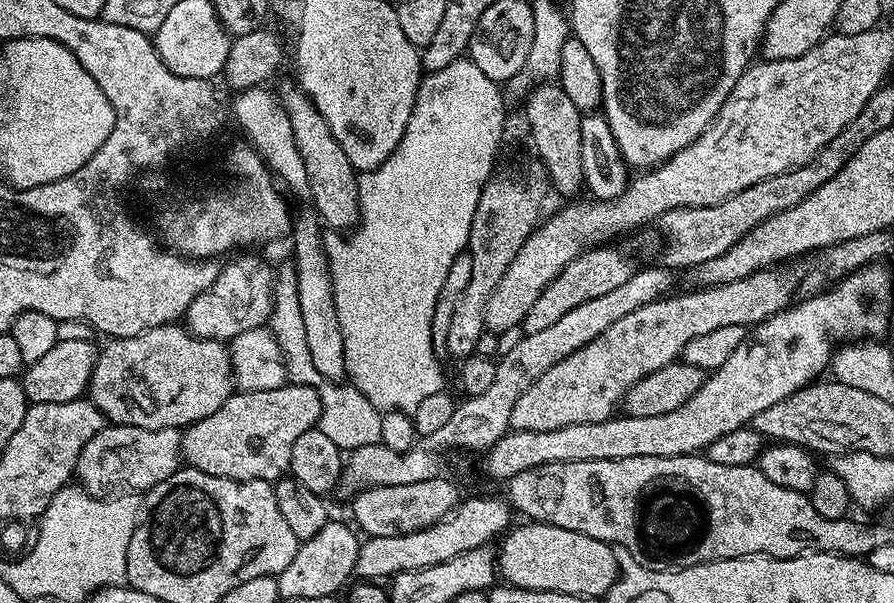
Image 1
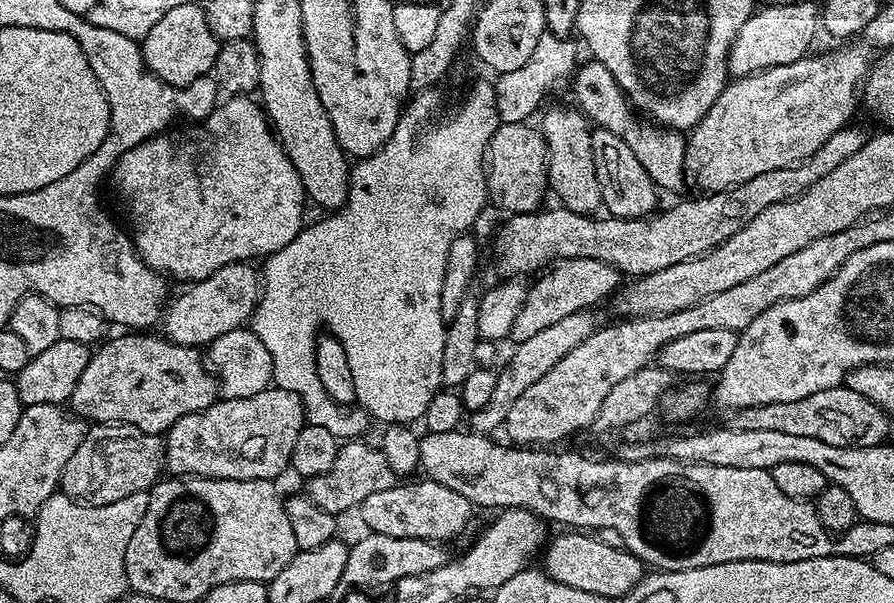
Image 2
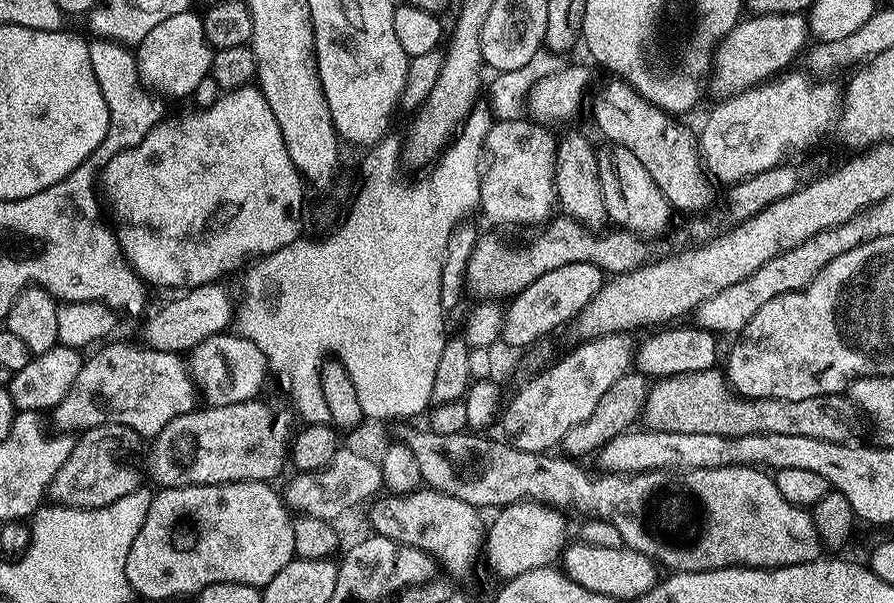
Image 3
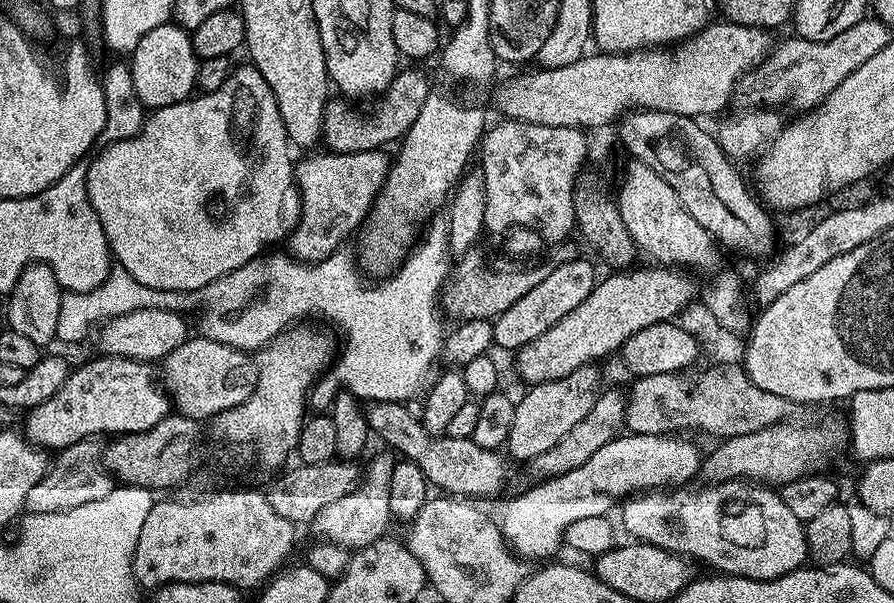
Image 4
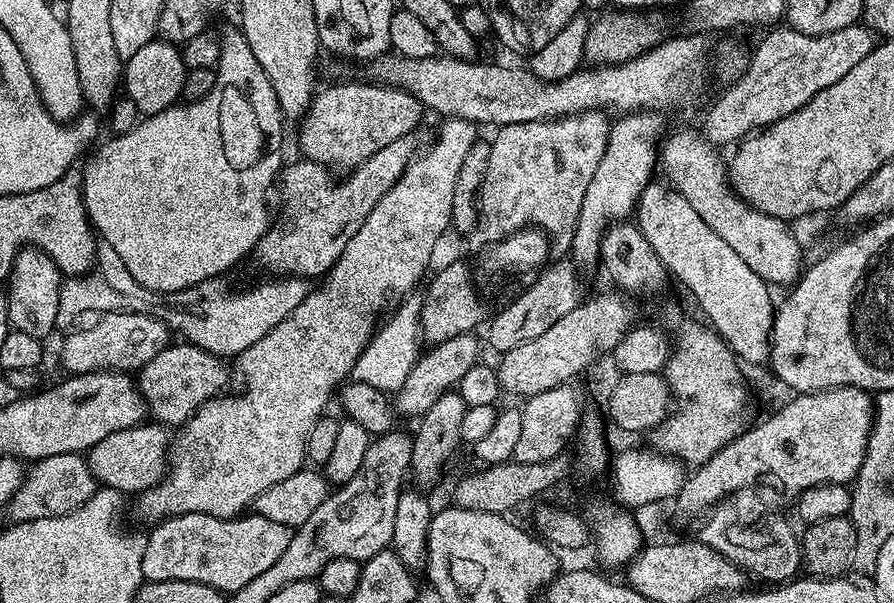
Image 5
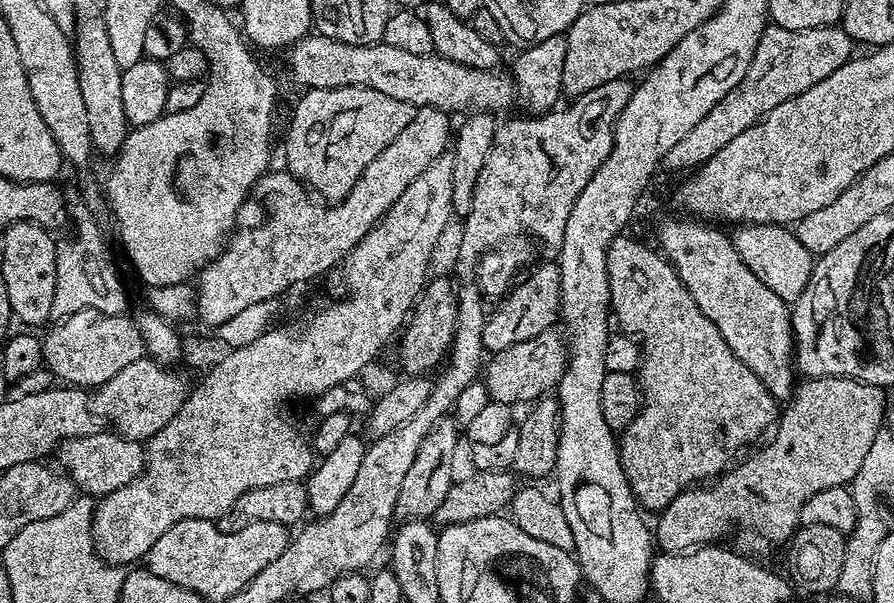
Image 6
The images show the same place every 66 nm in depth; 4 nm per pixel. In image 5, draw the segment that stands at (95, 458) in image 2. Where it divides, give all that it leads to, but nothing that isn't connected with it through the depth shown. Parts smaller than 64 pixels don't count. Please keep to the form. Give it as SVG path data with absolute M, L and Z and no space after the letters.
M79 452L54 454L50 458L35 461L25 471L18 490L8 500L6 515L12 522L30 522L38 518L54 518L78 510L98 491L94 474L87 459Z

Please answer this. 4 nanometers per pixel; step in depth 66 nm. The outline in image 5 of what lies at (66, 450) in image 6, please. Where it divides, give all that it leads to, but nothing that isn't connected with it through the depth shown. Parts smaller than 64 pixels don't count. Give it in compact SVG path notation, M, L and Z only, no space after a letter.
M141 422L134 428L114 430L89 448L86 459L97 485L125 494L139 494L152 488L166 474L170 432L159 422Z

